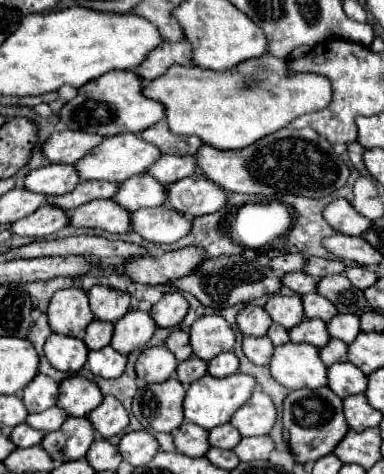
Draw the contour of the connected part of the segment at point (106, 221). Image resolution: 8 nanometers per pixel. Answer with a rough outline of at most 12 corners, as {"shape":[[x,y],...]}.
{"shape":[[93,200],[71,212],[69,226],[123,234],[129,212],[113,200]]}

